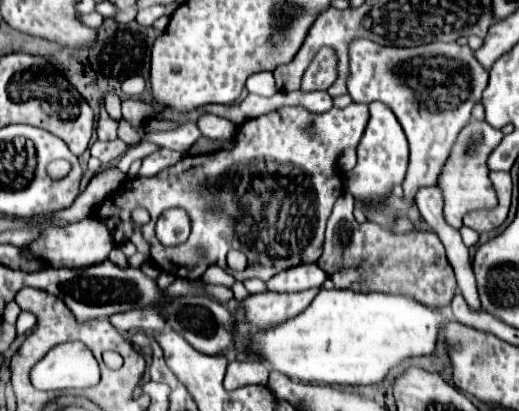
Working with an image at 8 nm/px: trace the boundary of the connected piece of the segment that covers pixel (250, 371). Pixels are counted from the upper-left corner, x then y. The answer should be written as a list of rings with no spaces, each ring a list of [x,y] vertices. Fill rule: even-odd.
[[[233,360],[229,362],[227,366],[227,374],[225,374],[225,390],[237,390],[241,386],[247,386],[247,384],[267,384],[269,382],[269,368],[259,364],[259,362],[253,362],[253,360]]]

